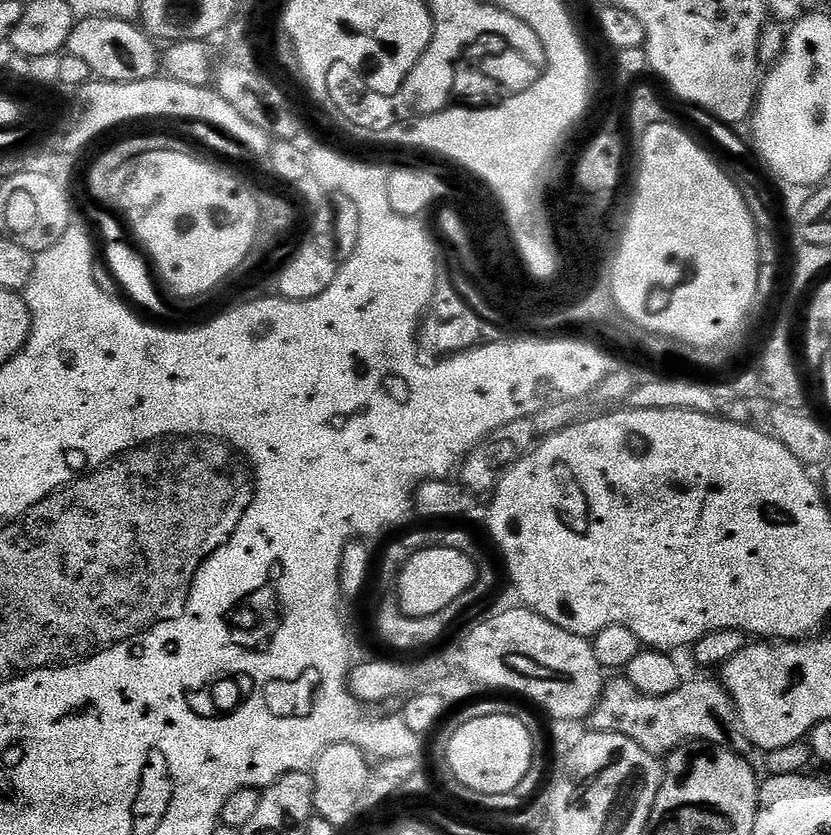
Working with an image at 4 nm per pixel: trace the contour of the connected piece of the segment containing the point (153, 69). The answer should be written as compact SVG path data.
M98 17L77 20L68 39L67 55L85 61L92 76L115 84L155 80L162 68L162 56L151 36L133 21Z

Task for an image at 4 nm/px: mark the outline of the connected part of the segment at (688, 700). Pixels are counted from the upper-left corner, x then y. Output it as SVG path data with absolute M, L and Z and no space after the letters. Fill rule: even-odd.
M627 678L609 679L605 683L604 692L600 695L600 700L596 703L596 708L591 714L590 728L593 732L622 734L626 738L638 742L638 746L642 746L642 750L646 750L651 756L657 758L667 757L669 752L673 752L675 748L689 742L707 742L712 746L731 748L732 751L741 754L747 753L747 748L750 748L749 738L744 732L734 702L728 697L728 691L724 689L723 683L716 681L715 684L712 680L692 680L689 684L687 681L681 683L678 690L665 696L647 696L639 692Z

